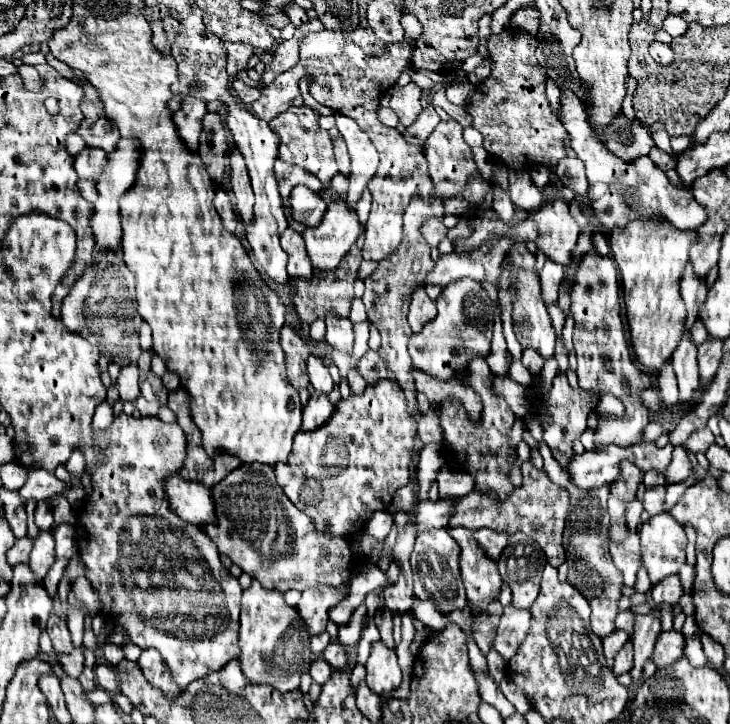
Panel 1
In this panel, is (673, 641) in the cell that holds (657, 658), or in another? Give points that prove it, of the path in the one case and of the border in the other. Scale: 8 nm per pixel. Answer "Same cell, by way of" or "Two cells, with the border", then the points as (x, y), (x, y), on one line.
Same cell, by way of (669, 653)

